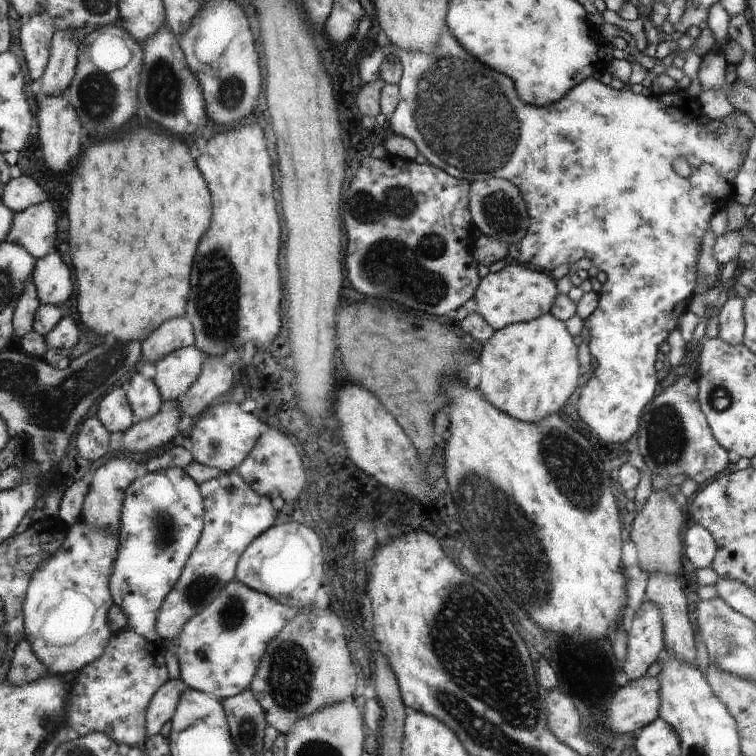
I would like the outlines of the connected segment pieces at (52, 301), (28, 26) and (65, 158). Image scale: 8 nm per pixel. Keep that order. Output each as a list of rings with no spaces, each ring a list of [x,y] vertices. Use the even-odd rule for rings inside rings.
[[[56,250],[38,260],[32,281],[42,305],[63,307],[72,296],[72,276]]]
[[[43,9],[23,20],[22,25],[21,43],[31,78],[37,85],[42,78],[46,64],[48,64],[48,54],[51,54],[51,39],[56,30],[55,22]]]
[[[39,93],[34,98],[34,104],[37,106],[37,127],[38,132],[40,132],[44,159],[52,170],[66,170],[70,160],[80,152],[82,140],[86,136],[86,132],[84,132],[84,128],[80,124],[80,118],[78,118],[78,114],[72,108],[69,100],[64,98],[64,94],[42,95]]]

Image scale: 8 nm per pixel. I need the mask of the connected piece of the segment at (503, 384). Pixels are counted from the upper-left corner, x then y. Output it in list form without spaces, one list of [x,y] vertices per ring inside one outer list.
[[[550,312],[529,322],[507,325],[483,345],[478,389],[488,402],[516,419],[533,422],[558,413],[578,386],[578,348],[564,321]]]

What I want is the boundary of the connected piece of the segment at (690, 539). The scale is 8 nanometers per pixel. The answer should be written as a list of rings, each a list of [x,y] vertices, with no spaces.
[[[691,522],[686,535],[686,558],[698,570],[711,566],[718,552],[718,544],[711,532]]]

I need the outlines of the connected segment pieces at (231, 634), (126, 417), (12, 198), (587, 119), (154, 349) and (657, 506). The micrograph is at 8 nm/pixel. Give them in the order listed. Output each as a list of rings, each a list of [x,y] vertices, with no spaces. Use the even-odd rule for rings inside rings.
[[[234,578],[174,639],[162,640],[163,648],[178,660],[180,678],[187,687],[224,702],[248,690],[266,646],[296,612]]]
[[[125,387],[116,388],[104,395],[97,408],[97,420],[108,430],[109,434],[113,431],[124,432],[133,426],[132,416],[135,414],[130,400],[127,399]]]
[[[28,176],[14,178],[7,187],[3,203],[17,214],[46,200],[46,192]]]
[[[447,25],[432,53],[401,49],[391,43],[384,48],[378,46],[374,52],[362,56],[357,65],[362,82],[372,83],[377,80],[380,77],[379,69],[382,60],[392,53],[402,64],[403,74],[397,85],[400,103],[396,106],[396,110],[387,123],[390,131],[412,140],[418,153],[426,157],[428,164],[439,167],[453,178],[473,182],[486,181],[491,177],[500,176],[500,178],[510,180],[510,183],[518,188],[527,207],[529,228],[520,241],[510,246],[508,260],[518,264],[536,266],[538,270],[552,272],[562,264],[572,265],[579,259],[590,258],[592,266],[596,266],[598,272],[606,273],[608,279],[602,284],[598,308],[588,318],[588,328],[590,328],[588,348],[592,356],[596,358],[596,368],[593,368],[592,378],[581,388],[578,415],[584,424],[596,433],[596,437],[600,436],[604,442],[618,442],[620,444],[620,442],[631,439],[636,432],[639,432],[639,427],[642,425],[640,414],[643,414],[643,411],[652,402],[652,398],[656,396],[654,392],[658,386],[658,378],[656,378],[656,368],[654,368],[657,364],[654,362],[656,362],[658,346],[660,346],[660,342],[664,342],[670,336],[670,332],[674,328],[678,328],[678,320],[684,314],[684,302],[690,300],[692,292],[695,292],[696,284],[694,282],[697,282],[698,279],[696,276],[696,246],[702,244],[700,240],[702,240],[702,236],[706,236],[708,222],[712,218],[712,198],[714,198],[714,210],[716,210],[720,202],[724,202],[732,196],[732,180],[738,177],[739,171],[742,169],[742,148],[744,148],[746,139],[754,134],[754,124],[740,112],[730,114],[723,120],[709,119],[702,112],[698,99],[691,97],[688,90],[673,90],[646,97],[642,96],[641,93],[630,92],[628,86],[622,90],[614,90],[614,88],[610,90],[610,85],[606,86],[602,82],[594,80],[594,77],[584,78],[581,84],[576,84],[571,89],[572,94],[567,93],[560,102],[554,102],[548,108],[530,106],[518,98],[518,92],[514,88],[514,82],[512,82],[510,75],[500,74],[500,72],[492,70],[490,66],[484,68],[484,62],[475,58],[470,51],[465,49],[459,40],[451,34]],[[680,157],[685,158],[692,168],[692,175],[689,178],[681,178],[674,172],[674,160]]]
[[[186,314],[184,317],[175,317],[164,322],[141,343],[143,356],[156,363],[174,350],[195,345],[193,326]]]
[[[653,490],[650,494],[650,498],[646,500],[642,509],[636,512],[634,518],[634,524],[632,524],[631,540],[636,545],[638,551],[637,563],[642,569],[644,569],[648,575],[652,571],[662,571],[665,574],[678,574],[679,569],[681,568],[682,562],[682,524],[684,524],[684,518],[682,516],[681,508],[676,506],[674,501],[674,496],[668,496],[667,492],[661,490]]]

